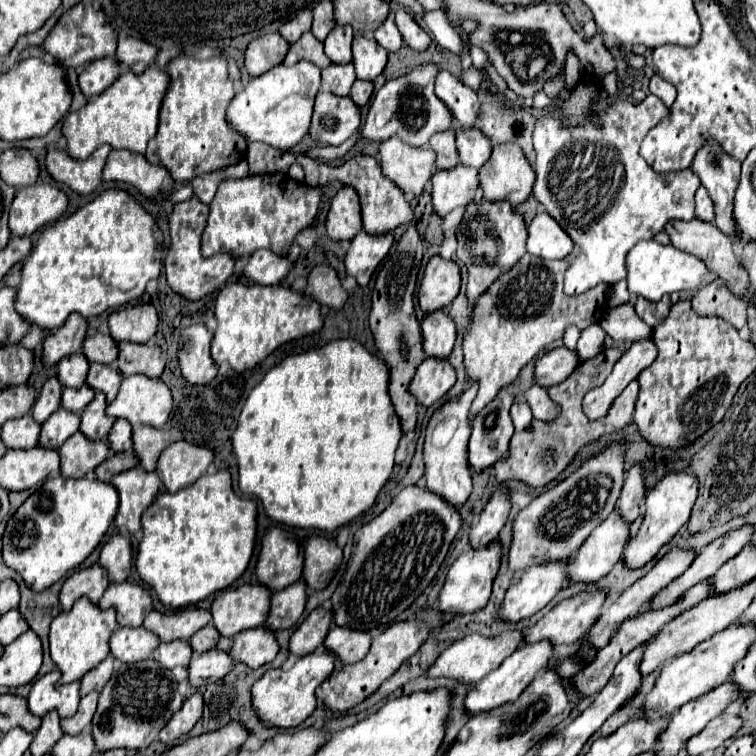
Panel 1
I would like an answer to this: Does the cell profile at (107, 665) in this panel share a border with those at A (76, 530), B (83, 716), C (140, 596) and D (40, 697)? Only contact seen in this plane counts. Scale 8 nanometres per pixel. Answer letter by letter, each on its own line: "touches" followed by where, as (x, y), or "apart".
A: apart
B: touches (91, 691)
C: apart
D: touches (79, 689)

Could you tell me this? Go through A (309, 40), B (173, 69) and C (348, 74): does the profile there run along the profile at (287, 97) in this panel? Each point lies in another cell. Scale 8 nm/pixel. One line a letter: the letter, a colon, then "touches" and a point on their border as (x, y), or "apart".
A: touches (303, 59)
B: touches (230, 123)
C: touches (321, 79)

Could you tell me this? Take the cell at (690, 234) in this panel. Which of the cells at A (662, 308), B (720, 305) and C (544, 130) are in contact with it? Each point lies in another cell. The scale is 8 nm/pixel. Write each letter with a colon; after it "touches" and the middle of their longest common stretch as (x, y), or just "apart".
A: apart
B: touches (729, 287)
C: touches (677, 218)

